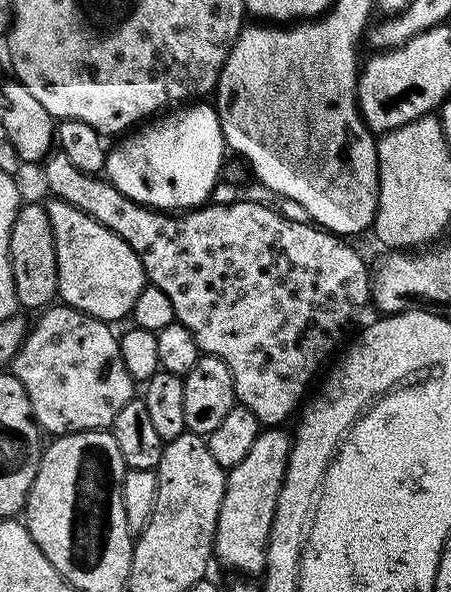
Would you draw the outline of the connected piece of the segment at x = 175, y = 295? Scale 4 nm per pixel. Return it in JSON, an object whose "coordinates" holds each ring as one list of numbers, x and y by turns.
{"coordinates":[[55,150,46,157,40,171,46,175,46,184,50,187,49,195,53,199,68,202,70,206,76,206,76,210,84,210,84,214,96,218,96,222,108,226,108,230,112,230,117,236,124,238,124,242,128,242,128,246,132,246,132,250,140,258,142,268,146,272,147,281,168,296,168,301,172,304,174,311,175,321,183,324,192,334,192,338,196,338,199,353,220,358,228,366,228,370,234,379,235,401,241,407,252,410,252,414,256,414,259,425,285,425,287,423,285,420,290,415,293,417,299,411,304,397,311,391,310,379,318,371,320,371,319,373,323,371,322,363,330,355,333,357,339,351,340,345,347,339,346,331,349,330,350,323,357,318,358,311,365,304,371,303,372,272,371,269,366,269,361,254,350,245,353,243,347,242,343,237,333,232,327,232,325,228,313,222,305,224,304,222,290,221,288,218,282,217,276,210,269,209,268,206,257,205,256,202,244,201,241,198,235,199,235,204,207,202,201,207,183,211,178,215,171,214,169,211,146,208,140,202,125,197,108,179,95,178,91,173,76,170,76,166,72,166,72,162,68,162,68,158,60,150]]}

